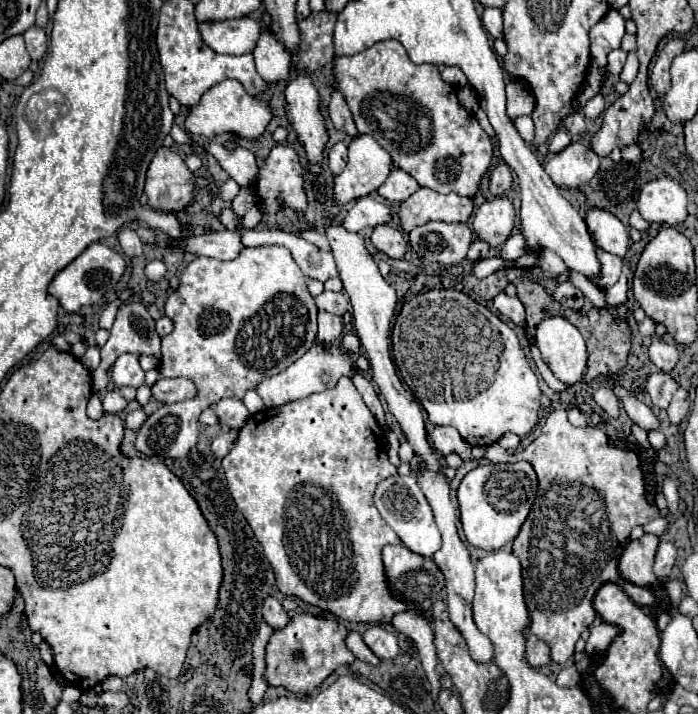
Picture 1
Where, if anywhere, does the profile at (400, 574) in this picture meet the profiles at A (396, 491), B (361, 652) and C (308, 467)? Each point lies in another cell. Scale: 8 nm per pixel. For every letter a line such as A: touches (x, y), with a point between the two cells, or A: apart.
A: touches (414, 551)
B: apart
C: touches (387, 582)

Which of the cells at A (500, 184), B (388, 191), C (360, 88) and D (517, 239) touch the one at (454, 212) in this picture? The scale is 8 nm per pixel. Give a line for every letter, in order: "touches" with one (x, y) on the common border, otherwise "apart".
A: apart
B: touches (410, 195)
C: touches (447, 193)
D: apart

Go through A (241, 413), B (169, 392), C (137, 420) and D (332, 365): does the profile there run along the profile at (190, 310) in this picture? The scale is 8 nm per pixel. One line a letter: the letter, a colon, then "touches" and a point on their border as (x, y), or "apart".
A: touches (227, 397)
B: touches (183, 377)
C: touches (141, 424)
D: touches (287, 366)

